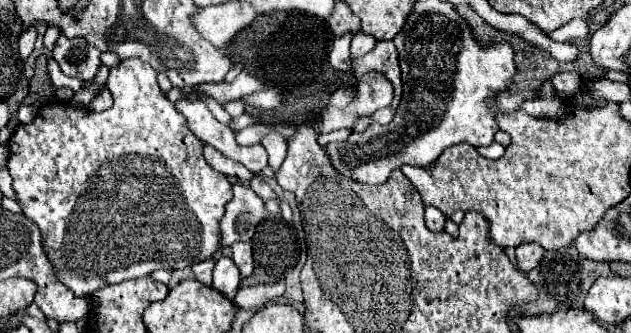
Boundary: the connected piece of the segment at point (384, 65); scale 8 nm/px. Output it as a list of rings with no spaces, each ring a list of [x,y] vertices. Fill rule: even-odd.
[[[377,41],[377,45],[365,57],[353,61],[353,71],[355,71],[357,80],[369,69],[383,71],[389,77],[389,81],[395,87],[395,97],[393,97],[391,109],[397,109],[397,105],[401,101],[401,93],[403,93],[403,83],[401,83],[401,69],[399,69],[399,59],[397,59],[397,49],[395,49],[393,41]]]

